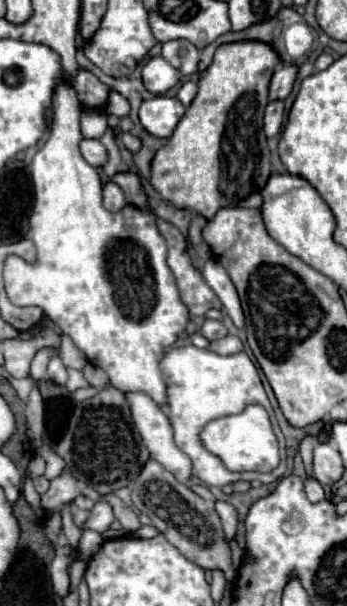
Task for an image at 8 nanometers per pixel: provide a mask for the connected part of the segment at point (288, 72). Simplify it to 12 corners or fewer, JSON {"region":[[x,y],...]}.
{"region":[[281,64],[271,78],[271,98],[285,100],[299,66]]}

